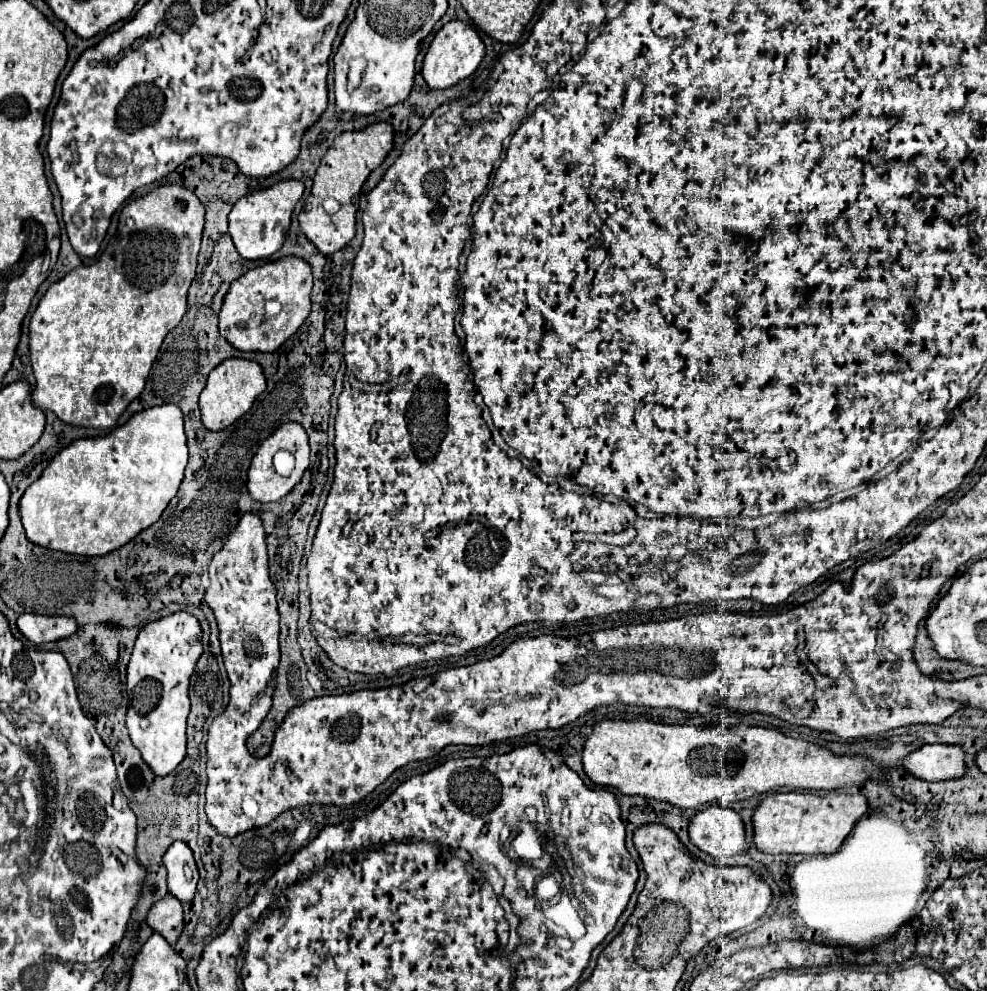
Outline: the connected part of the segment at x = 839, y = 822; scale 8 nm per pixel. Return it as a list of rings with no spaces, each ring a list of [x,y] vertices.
[[[777,793],[765,797],[755,815],[755,847],[763,853],[809,853],[809,855],[831,855],[839,849],[843,839],[849,835],[853,825],[869,811],[867,799],[861,793],[829,793],[829,795],[807,795],[807,793]]]

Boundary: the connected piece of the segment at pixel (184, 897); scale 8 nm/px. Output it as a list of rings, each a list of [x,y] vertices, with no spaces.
[[[175,841],[163,855],[163,863],[167,867],[169,893],[173,893],[181,903],[189,903],[199,881],[199,869],[193,859],[193,851],[187,843]]]

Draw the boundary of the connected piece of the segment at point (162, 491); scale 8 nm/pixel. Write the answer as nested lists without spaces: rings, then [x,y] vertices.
[[[159,405],[139,411],[105,437],[73,441],[51,459],[41,477],[29,485],[19,501],[19,515],[27,539],[35,545],[75,555],[105,555],[123,547],[139,531],[155,523],[175,497],[187,465],[185,441],[183,413],[177,405]]]

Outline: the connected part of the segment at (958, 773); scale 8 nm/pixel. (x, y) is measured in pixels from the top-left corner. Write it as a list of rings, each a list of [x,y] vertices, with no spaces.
[[[923,745],[903,759],[903,767],[925,781],[961,779],[969,767],[961,745]]]

